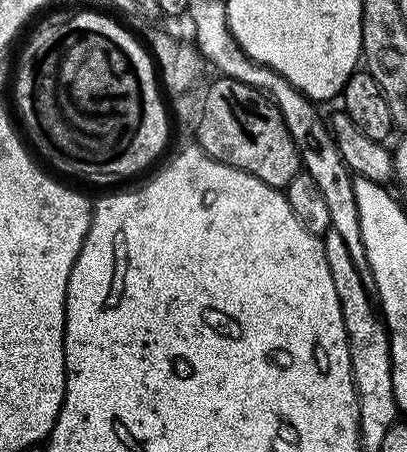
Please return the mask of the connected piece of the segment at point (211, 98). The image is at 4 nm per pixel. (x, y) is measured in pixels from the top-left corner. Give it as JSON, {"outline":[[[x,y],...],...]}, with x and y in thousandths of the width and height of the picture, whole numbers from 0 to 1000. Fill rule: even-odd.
{"outline":[[[538,170],[533,179],[518,179],[506,204],[501,257],[491,265],[482,299],[482,312],[496,321],[489,325],[514,341],[523,356],[548,358],[553,367],[568,367],[604,385],[629,389],[661,412],[700,416],[737,381],[737,361],[732,332],[722,325],[717,301],[708,301],[708,283],[688,248],[609,186],[550,170]]]}

